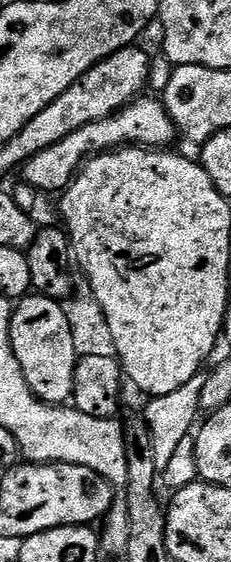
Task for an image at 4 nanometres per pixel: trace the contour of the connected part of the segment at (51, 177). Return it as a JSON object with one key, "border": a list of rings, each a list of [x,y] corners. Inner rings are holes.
{"border":[[[138,97],[132,103],[119,108],[113,115],[106,119],[97,120],[94,123],[83,125],[71,133],[70,136],[63,137],[55,145],[35,153],[23,165],[24,182],[34,187],[39,193],[45,191],[64,192],[69,186],[74,175],[77,174],[83,161],[88,160],[94,153],[104,153],[114,149],[120,149],[130,145],[147,147],[150,149],[165,149],[174,138],[178,138],[179,132],[171,117],[167,113],[164,102],[160,98],[145,99]]]}

